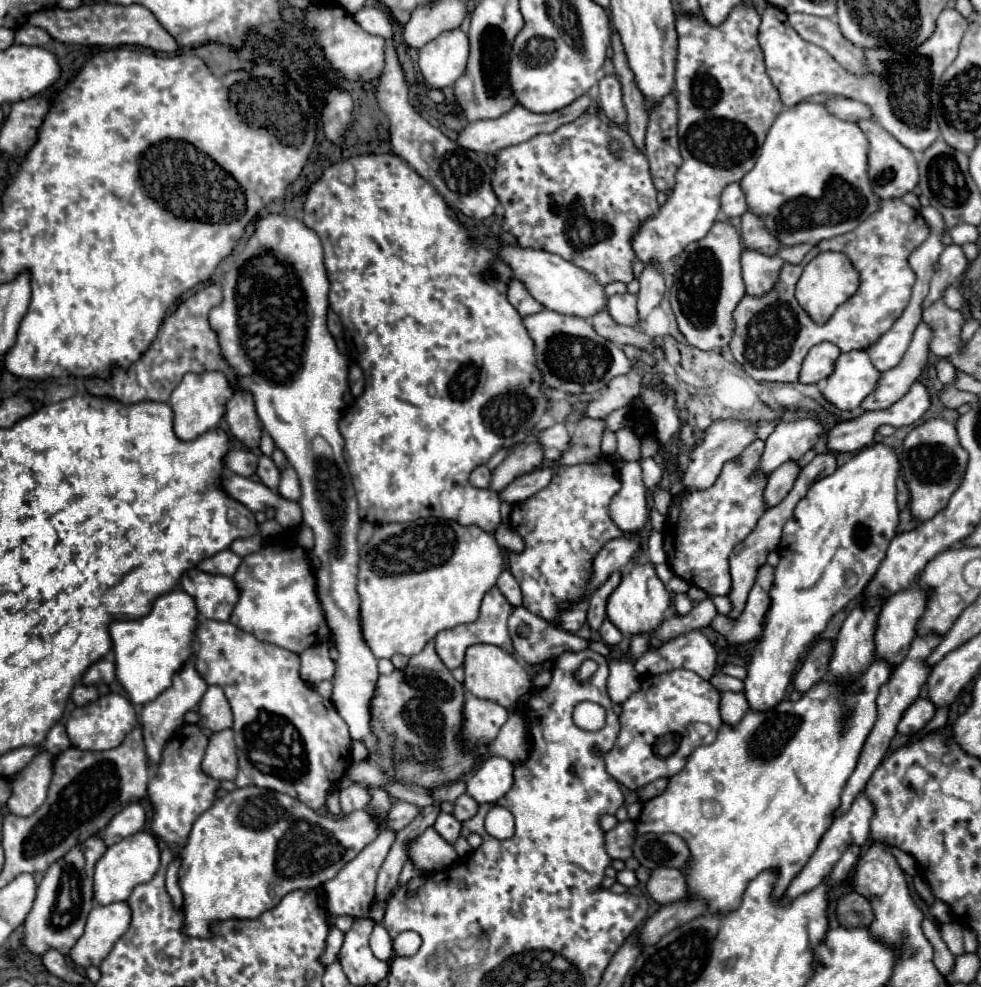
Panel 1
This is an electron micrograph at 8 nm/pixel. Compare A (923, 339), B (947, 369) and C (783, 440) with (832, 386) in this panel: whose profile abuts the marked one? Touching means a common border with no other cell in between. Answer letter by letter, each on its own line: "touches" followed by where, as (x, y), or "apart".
A: touches (872, 391)
B: apart
C: apart

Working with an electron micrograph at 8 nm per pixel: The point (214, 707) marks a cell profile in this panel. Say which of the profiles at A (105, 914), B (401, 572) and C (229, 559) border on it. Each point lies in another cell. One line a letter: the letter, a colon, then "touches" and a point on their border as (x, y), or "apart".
A: apart
B: apart
C: apart

